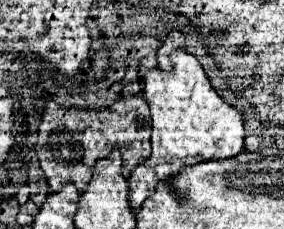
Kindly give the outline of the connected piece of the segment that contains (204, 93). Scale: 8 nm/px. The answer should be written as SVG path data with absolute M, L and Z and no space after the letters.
M186 50L172 52L174 72L150 70L144 76L144 98L152 114L152 154L128 178L128 202L138 212L142 202L156 190L158 182L170 180L186 166L206 160L234 158L244 150L242 114L228 106L212 88L200 62Z

